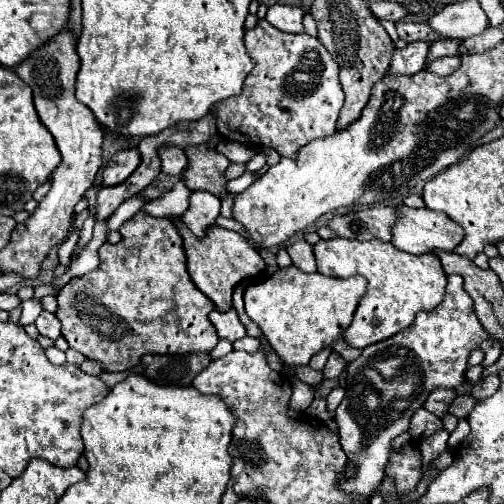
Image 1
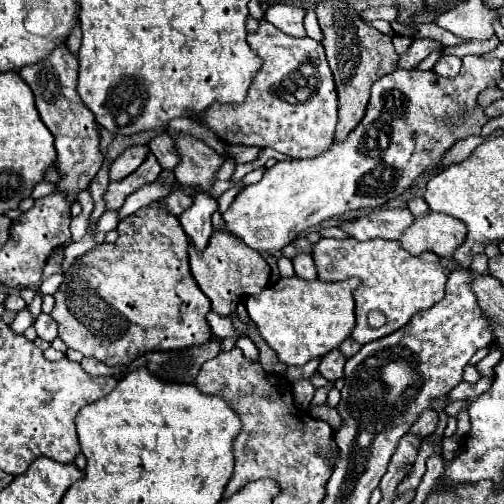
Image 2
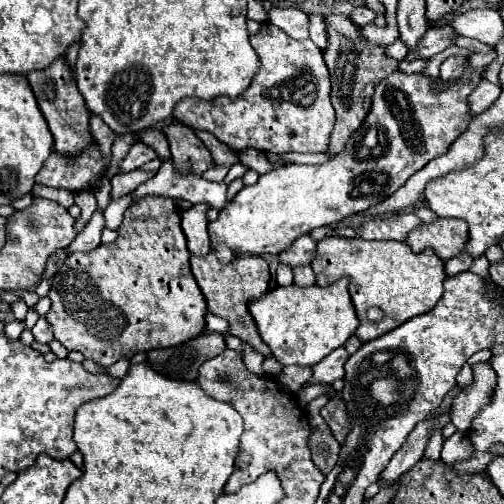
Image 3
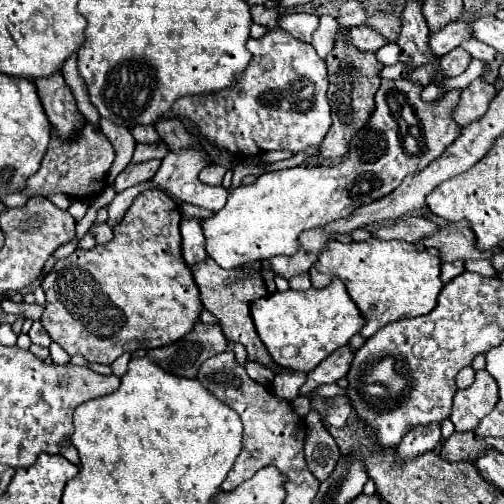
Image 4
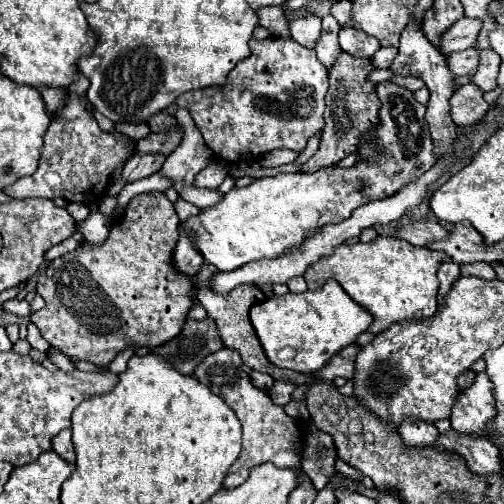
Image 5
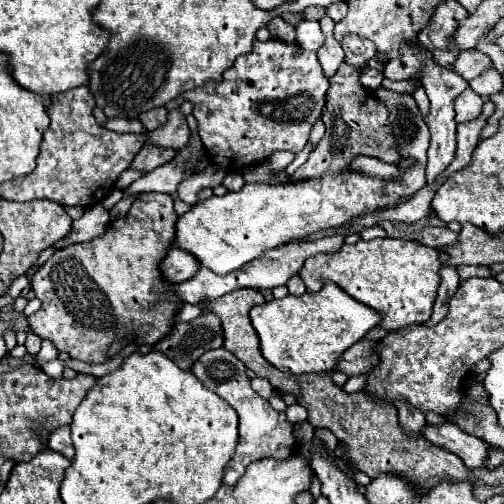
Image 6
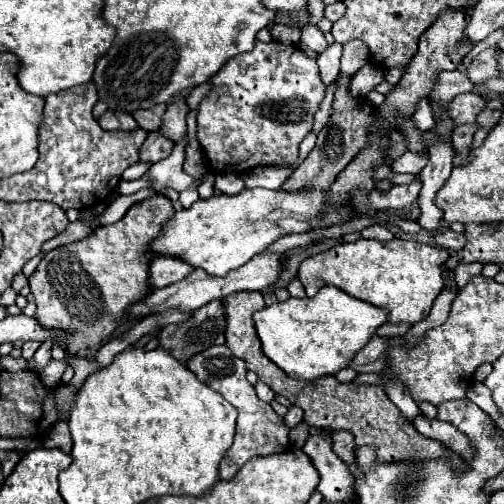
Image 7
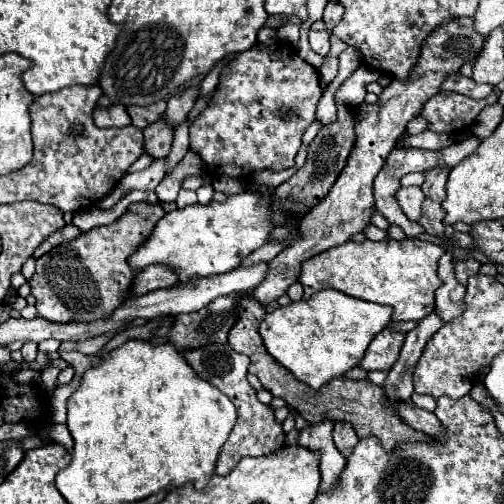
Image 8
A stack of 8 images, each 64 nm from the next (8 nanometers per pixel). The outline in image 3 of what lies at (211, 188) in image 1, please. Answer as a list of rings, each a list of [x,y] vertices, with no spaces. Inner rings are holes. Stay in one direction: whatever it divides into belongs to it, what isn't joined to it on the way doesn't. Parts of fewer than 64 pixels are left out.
[[[170,124],[164,128],[164,134],[170,142],[172,162],[178,172],[188,172],[194,176],[202,176],[208,168],[216,166],[210,150],[202,144],[202,140],[188,126]]]

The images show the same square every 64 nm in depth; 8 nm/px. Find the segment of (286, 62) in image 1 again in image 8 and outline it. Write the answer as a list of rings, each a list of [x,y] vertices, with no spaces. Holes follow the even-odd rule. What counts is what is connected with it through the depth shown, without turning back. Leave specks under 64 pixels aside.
[[[256,44],[248,52],[236,54],[220,72],[220,82],[208,106],[190,126],[190,148],[208,164],[212,176],[248,178],[256,170],[292,168],[296,152],[302,146],[302,134],[314,122],[314,112],[320,98],[322,88],[318,70],[302,60],[296,48],[284,44]]]

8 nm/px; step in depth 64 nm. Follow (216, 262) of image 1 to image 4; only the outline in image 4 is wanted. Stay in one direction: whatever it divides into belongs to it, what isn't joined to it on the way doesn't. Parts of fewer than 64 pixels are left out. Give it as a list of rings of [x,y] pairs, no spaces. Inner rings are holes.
[[[206,258],[206,260],[196,262],[192,266],[192,276],[198,284],[204,308],[220,320],[220,328],[222,328],[226,340],[242,342],[248,350],[248,360],[258,360],[266,368],[272,368],[274,372],[282,372],[282,368],[278,368],[274,364],[272,356],[268,356],[268,350],[264,348],[264,344],[262,344],[262,340],[260,340],[260,336],[254,328],[254,320],[250,316],[250,302],[268,294],[264,278],[262,278],[262,264],[260,262],[250,262],[250,264],[244,264],[244,266],[238,266],[238,268],[224,270],[216,262],[212,262],[212,258]]]

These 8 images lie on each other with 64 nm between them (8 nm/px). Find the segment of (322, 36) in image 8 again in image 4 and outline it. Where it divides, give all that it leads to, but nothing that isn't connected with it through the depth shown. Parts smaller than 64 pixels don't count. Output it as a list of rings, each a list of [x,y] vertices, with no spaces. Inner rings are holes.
[[[294,12],[294,14],[278,16],[278,26],[304,42],[312,40],[312,32],[316,30],[316,24],[318,24],[318,16],[312,16],[312,14]]]

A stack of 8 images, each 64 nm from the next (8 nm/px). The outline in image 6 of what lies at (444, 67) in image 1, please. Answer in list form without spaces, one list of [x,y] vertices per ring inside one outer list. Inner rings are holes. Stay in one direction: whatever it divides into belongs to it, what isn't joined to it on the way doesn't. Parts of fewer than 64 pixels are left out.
[[[464,50],[456,56],[454,72],[460,74],[464,80],[472,80],[478,74],[482,74],[486,68],[490,68],[490,58],[478,50]]]

